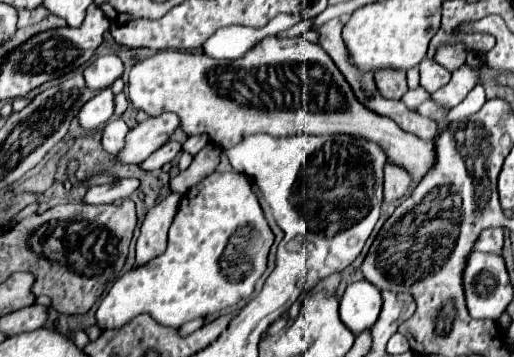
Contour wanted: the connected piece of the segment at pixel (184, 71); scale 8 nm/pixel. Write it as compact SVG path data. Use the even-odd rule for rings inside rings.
M271 36L251 48L245 56L237 60L213 60L203 52L171 52L161 50L159 54L137 62L129 72L129 100L137 110L145 110L149 116L159 116L163 112L173 112L179 116L179 128L187 136L209 134L213 144L221 148L231 148L245 136L263 132L271 136L289 134L355 134L377 142L385 152L389 162L395 162L409 170L415 184L429 172L435 162L433 140L421 140L413 134L403 132L393 120L379 116L355 98L353 90L345 82L343 74L335 68L331 58L323 52L319 44L307 42L305 38L279 38Z

